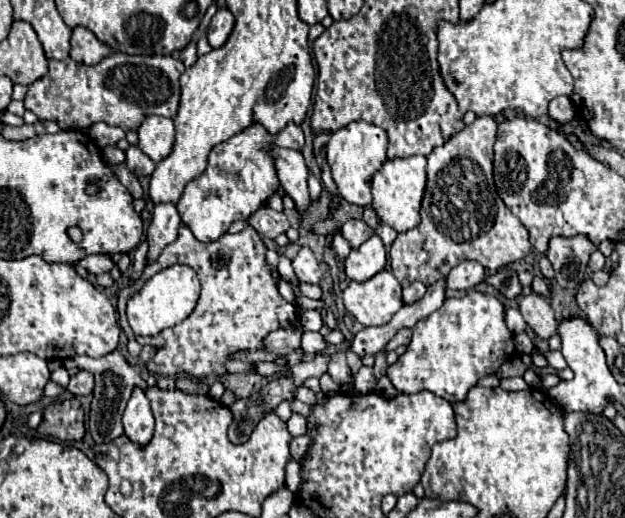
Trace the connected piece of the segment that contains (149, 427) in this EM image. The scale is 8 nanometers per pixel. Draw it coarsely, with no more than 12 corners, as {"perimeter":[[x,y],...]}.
{"perimeter":[[134,387],[124,411],[124,433],[146,445],[154,417],[144,389]]}

